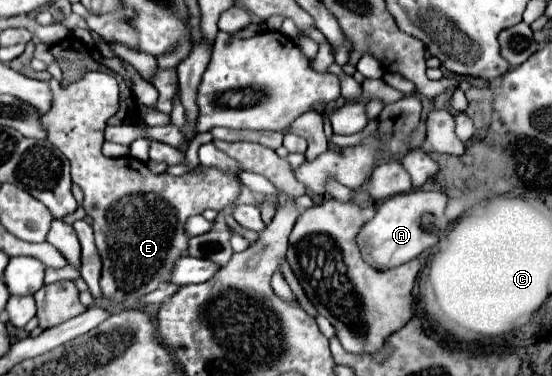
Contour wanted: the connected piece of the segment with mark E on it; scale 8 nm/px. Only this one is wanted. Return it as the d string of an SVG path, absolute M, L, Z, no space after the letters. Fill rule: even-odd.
M88 72L82 80L72 82L70 86L60 86L50 78L52 88L52 106L48 114L42 116L44 126L48 128L48 140L70 160L72 182L78 184L84 192L84 210L94 218L94 236L100 250L104 268L102 268L102 292L114 302L134 306L144 294L154 292L162 282L172 274L172 266L182 252L188 250L190 236L186 234L186 220L194 214L202 214L212 208L216 212L232 206L240 194L240 184L234 176L228 176L216 168L202 166L202 172L190 172L184 176L170 174L152 174L144 162L136 158L106 158L100 150L104 142L104 126L110 116L118 112L118 82L108 72Z

